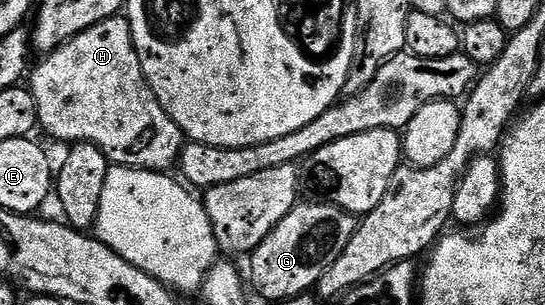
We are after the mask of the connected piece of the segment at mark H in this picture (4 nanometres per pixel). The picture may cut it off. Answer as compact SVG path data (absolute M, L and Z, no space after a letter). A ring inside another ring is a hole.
M124 16L108 17L106 21L101 21L97 25L83 31L79 35L75 35L70 41L59 46L57 50L40 58L41 62L34 64L31 69L31 77L33 73L33 85L31 84L31 92L35 103L37 104L37 120L40 128L46 129L51 136L57 141L69 141L68 143L80 143L89 141L92 145L97 145L109 158L114 165L129 165L132 169L151 169L154 171L169 171L178 164L181 150L183 148L183 134L181 129L170 119L165 113L165 109L157 102L157 96L154 95L149 84L145 82L143 75L143 67L139 55L135 51L135 43L131 35L131 27L128 20Z

